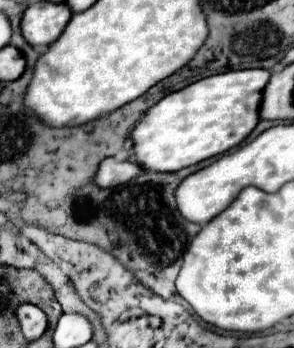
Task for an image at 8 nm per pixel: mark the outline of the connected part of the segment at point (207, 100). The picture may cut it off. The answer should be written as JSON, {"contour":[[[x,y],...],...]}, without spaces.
{"contour":[[[268,69],[226,71],[168,93],[128,133],[128,139],[134,143],[130,161],[144,171],[168,173],[196,165],[238,145],[258,123],[260,95],[270,75]]]}

